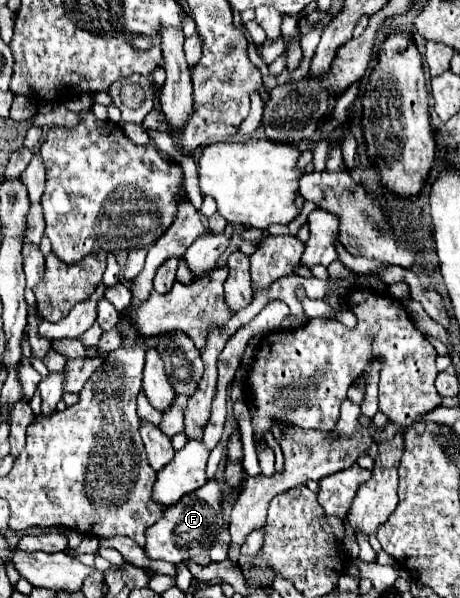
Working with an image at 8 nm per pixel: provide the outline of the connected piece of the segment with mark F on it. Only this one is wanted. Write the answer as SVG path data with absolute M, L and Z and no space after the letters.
M208 479L208 483L180 499L180 503L170 505L162 519L156 521L146 531L146 545L144 551L150 559L162 559L168 563L180 563L184 559L192 559L212 547L216 535L224 527L222 517L222 489L218 479Z

